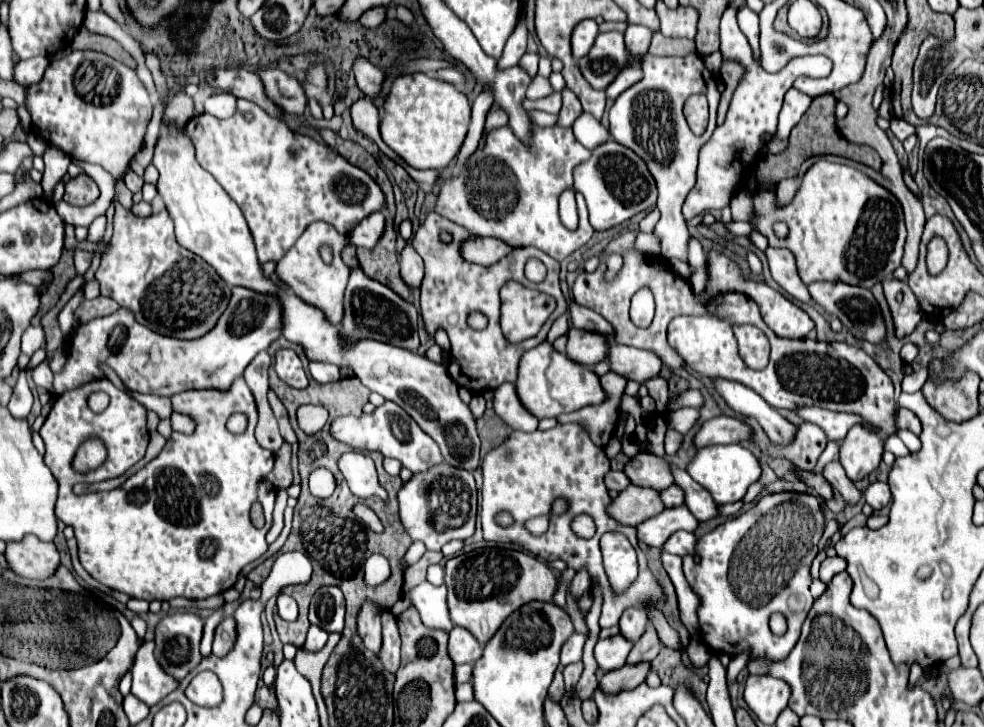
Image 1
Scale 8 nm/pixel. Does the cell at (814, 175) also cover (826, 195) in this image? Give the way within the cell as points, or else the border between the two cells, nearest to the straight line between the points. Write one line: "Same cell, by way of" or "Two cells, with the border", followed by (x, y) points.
Same cell, by way of (824, 194)

